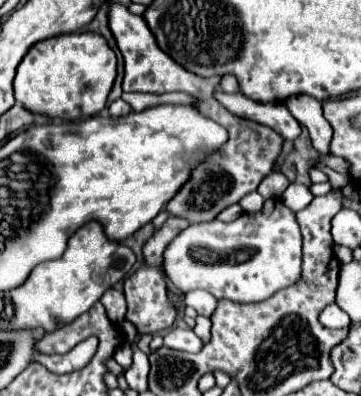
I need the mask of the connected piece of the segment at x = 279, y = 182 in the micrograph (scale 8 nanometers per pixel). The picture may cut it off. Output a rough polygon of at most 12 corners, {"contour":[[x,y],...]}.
{"contour":[[273,171],[257,191],[265,199],[281,197],[289,179]]}

